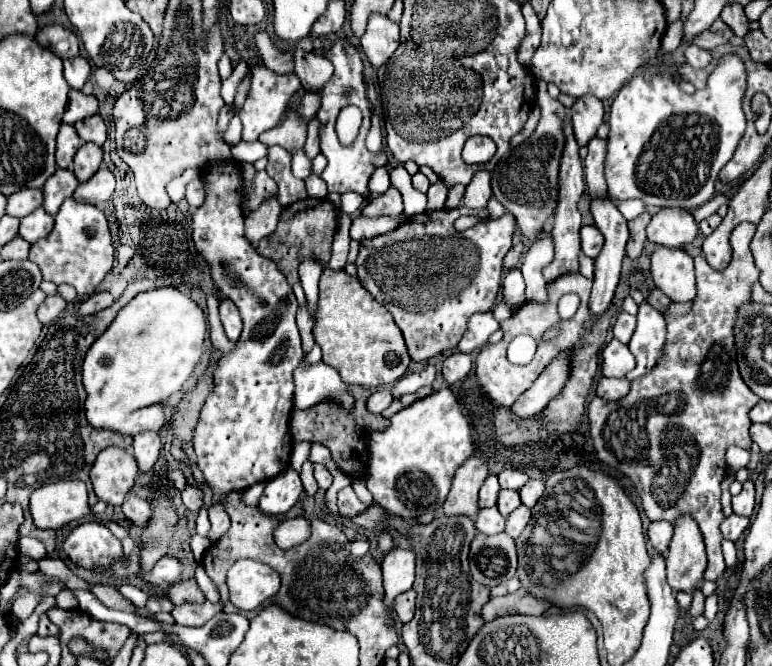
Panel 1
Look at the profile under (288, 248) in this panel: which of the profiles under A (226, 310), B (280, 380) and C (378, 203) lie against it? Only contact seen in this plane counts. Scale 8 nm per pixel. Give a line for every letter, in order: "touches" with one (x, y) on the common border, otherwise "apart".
A: apart
B: touches (276, 264)
C: apart

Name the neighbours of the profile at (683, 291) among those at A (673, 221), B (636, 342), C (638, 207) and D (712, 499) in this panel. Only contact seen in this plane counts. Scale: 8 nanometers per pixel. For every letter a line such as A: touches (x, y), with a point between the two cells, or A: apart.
A: touches (669, 247)
B: apart
C: apart
D: touches (695, 280)

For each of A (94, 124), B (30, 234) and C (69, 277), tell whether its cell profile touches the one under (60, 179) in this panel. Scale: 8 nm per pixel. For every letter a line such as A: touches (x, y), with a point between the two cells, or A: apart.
A: apart
B: touches (46, 211)
C: touches (61, 204)

